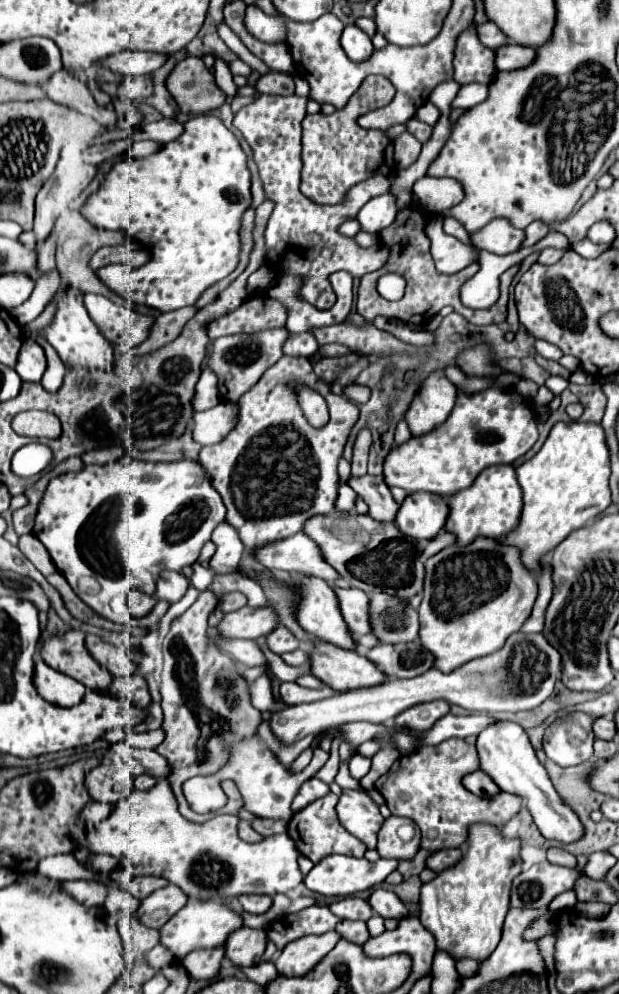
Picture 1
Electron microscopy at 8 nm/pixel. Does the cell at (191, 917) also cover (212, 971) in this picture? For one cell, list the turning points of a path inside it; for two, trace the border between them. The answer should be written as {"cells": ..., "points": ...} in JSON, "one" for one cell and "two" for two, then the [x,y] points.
{"cells":"two","points":[[182,963],[184,957],[188,956],[190,953],[193,953],[194,951],[224,946]]}

